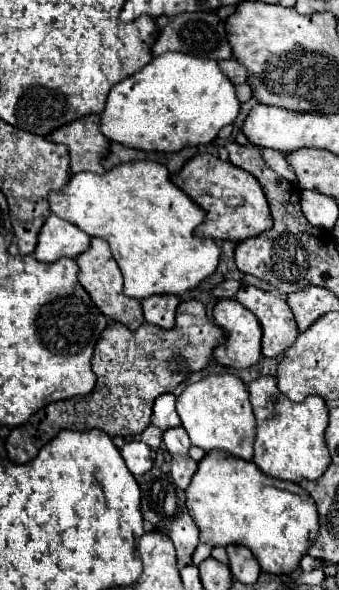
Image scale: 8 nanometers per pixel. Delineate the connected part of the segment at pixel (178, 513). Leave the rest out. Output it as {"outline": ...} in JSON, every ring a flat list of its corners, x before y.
{"outline":[[156,465,146,475,138,477,138,485,142,491,142,515,144,515,144,521,148,521,156,531,166,533,172,539,178,553,178,565,184,567,192,563,192,553,196,551,196,545,198,545,198,527,188,513,184,491,170,481,172,481,170,475]]}

